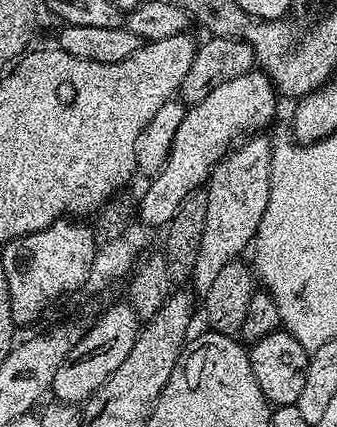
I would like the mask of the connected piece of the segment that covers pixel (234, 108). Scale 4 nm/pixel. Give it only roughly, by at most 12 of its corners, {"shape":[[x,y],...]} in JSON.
{"shape":[[252,69],[187,107],[137,219],[166,228],[227,152],[275,119]]}

